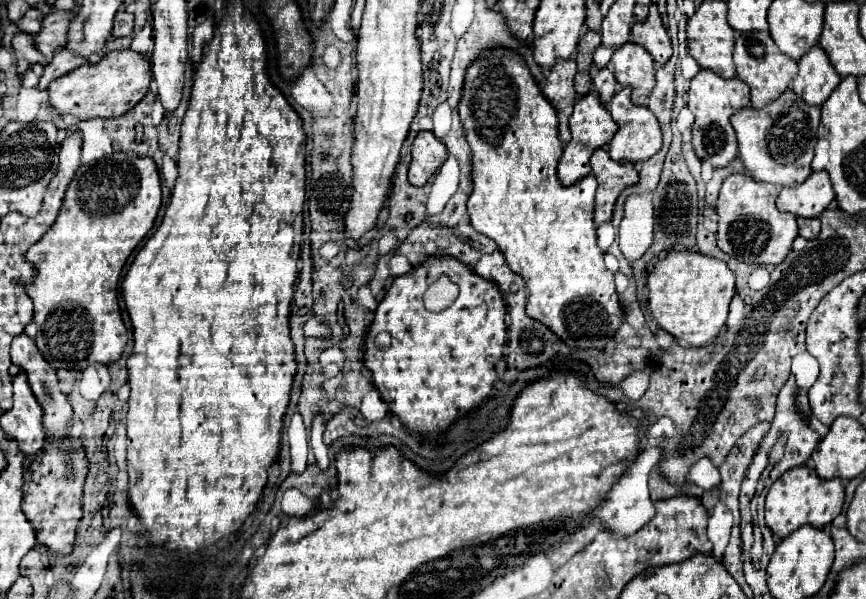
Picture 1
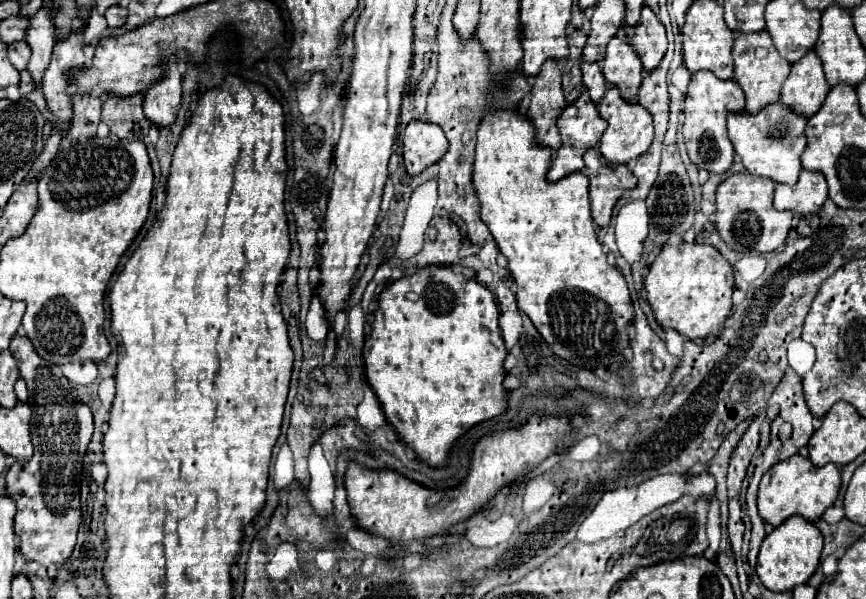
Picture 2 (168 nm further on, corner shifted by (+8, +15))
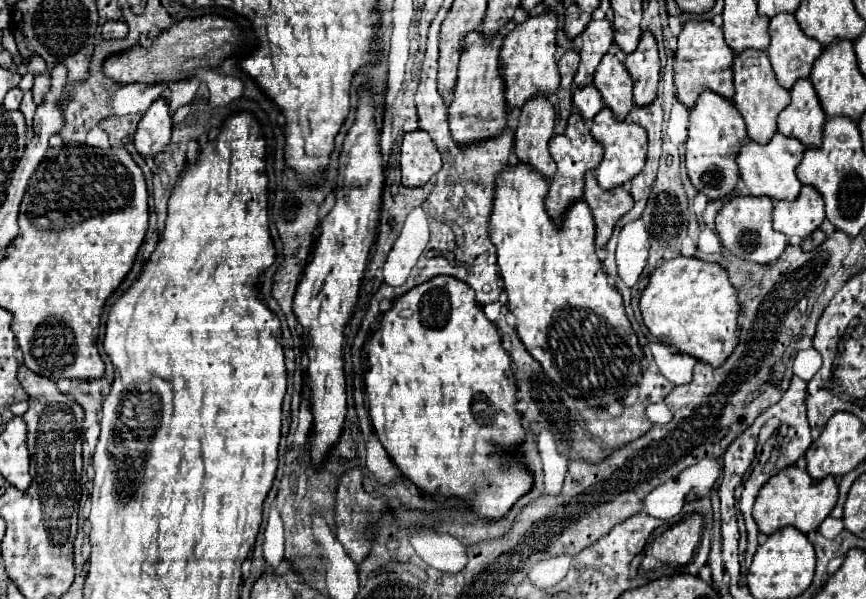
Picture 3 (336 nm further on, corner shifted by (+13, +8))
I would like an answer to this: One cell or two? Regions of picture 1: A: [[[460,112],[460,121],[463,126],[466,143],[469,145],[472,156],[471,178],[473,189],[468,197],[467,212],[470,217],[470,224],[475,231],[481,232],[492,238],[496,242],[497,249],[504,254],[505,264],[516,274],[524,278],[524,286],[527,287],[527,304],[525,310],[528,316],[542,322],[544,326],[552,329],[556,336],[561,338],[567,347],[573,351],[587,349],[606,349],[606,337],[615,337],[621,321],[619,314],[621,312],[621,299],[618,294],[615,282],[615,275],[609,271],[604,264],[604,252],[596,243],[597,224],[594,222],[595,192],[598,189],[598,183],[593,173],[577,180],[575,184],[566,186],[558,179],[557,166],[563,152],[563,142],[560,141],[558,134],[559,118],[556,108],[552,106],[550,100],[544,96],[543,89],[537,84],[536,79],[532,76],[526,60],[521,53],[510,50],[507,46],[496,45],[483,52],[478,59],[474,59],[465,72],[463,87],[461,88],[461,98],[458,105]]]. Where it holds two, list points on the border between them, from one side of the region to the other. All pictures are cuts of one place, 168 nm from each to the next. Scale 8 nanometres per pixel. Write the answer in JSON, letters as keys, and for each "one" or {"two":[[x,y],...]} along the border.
{"A":"one"}

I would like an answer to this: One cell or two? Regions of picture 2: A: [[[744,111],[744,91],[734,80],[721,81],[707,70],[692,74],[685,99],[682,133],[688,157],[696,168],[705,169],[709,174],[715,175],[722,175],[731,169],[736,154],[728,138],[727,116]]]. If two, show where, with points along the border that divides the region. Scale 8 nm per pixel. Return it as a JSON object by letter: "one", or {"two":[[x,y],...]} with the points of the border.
{"A":"one"}

